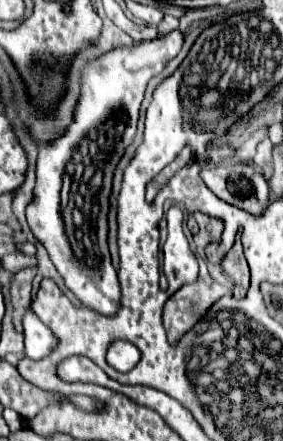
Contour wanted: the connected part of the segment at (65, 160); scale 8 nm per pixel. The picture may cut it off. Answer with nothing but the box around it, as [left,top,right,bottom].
[26,29,184,315]

